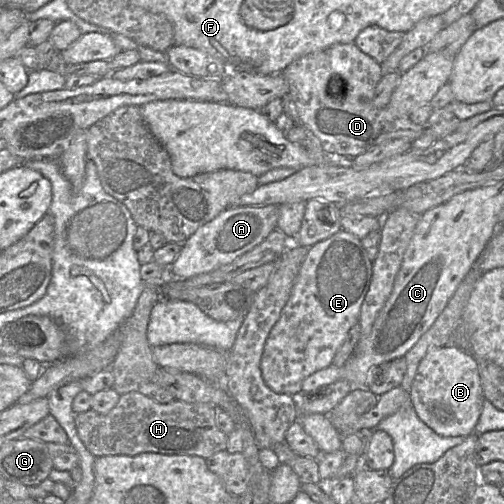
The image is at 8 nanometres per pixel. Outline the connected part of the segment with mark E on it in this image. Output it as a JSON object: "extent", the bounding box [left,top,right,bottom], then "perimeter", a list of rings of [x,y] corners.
{"extent":[260,230,372,396],"perimeter":[[[345,230],[308,248],[290,297],[264,345],[260,368],[271,390],[295,396],[302,392],[305,378],[332,365],[349,330],[359,322],[372,265],[360,239]]]}

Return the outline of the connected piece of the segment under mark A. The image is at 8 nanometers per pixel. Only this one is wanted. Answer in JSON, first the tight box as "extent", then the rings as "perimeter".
{"extent":[166,205,278,279],"perimeter":[[[278,205],[230,207],[199,227],[183,243],[176,260],[166,268],[170,268],[173,278],[187,279],[230,264],[259,245],[276,229],[278,217]]]}

